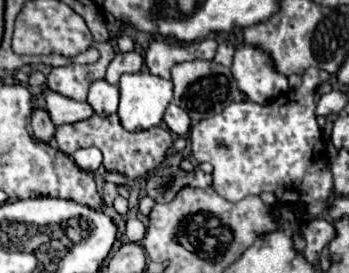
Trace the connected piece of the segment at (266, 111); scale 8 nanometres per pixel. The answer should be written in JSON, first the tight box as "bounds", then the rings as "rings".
{"bounds":[191,68,333,220],"rings":[[[309,68],[299,88],[271,104],[235,100],[221,114],[197,122],[191,128],[191,152],[197,162],[213,164],[211,188],[231,202],[249,194],[273,192],[283,204],[303,200],[297,208],[305,214],[305,220],[321,214],[333,190],[333,176],[315,116],[315,90],[327,80],[329,72]]]}

